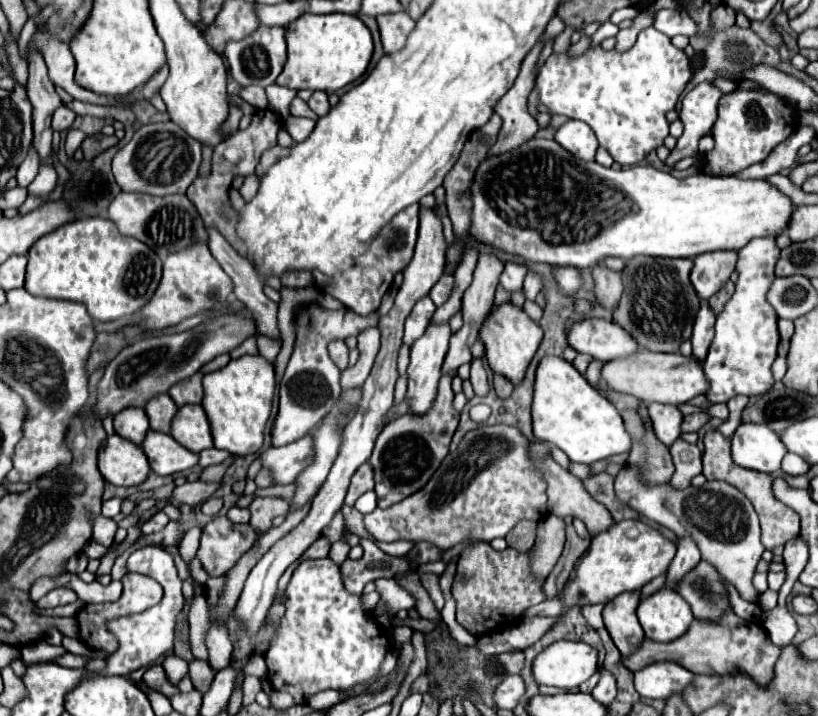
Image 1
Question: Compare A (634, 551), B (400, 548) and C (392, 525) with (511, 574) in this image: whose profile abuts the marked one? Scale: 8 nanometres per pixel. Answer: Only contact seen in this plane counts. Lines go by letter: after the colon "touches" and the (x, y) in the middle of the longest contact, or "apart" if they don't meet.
A: touches (531, 606)
B: apart
C: touches (476, 539)

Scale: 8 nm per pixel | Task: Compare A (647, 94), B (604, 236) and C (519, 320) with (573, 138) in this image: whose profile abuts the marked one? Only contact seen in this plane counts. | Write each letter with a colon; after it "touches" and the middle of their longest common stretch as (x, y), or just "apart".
A: touches (589, 127)
B: touches (571, 152)
C: apart

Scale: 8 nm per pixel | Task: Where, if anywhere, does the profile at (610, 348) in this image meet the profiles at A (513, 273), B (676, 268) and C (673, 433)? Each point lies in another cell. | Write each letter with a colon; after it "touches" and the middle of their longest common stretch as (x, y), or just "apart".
A: apart
B: touches (628, 332)
C: apart

